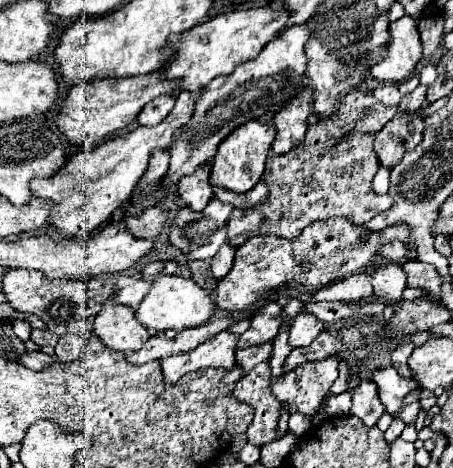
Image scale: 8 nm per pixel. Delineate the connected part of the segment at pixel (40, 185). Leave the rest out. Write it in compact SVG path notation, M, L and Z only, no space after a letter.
M182 91L178 95L172 113L154 127L136 127L134 131L108 139L90 151L80 151L76 157L68 159L66 165L54 173L54 177L34 179L30 183L32 195L38 199L52 201L50 227L54 227L62 237L88 237L100 223L106 223L112 213L132 197L132 189L144 175L150 159L150 151L156 147L168 149L174 137L186 127L192 117L198 91Z

